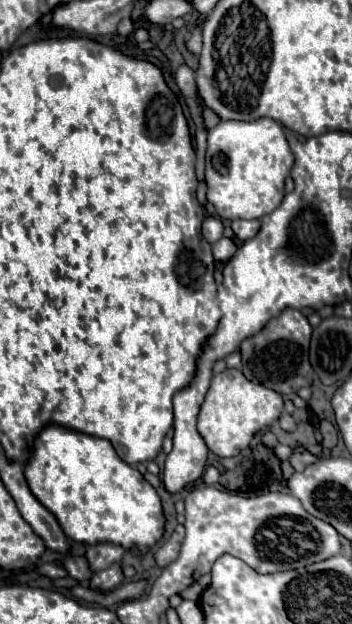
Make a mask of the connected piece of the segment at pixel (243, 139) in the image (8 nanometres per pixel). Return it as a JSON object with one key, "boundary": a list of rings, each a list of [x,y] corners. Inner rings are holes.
{"boundary":[[[220,121],[208,131],[206,197],[222,219],[260,219],[280,205],[284,179],[292,165],[294,155],[284,137],[284,129],[276,121]]]}

